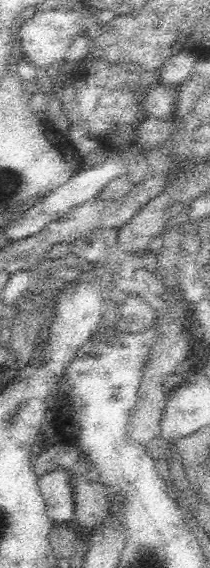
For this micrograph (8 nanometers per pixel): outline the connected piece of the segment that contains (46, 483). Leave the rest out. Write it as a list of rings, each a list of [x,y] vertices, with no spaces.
[[[56,469],[38,478],[48,517],[56,524],[72,519],[74,502],[70,472]]]

